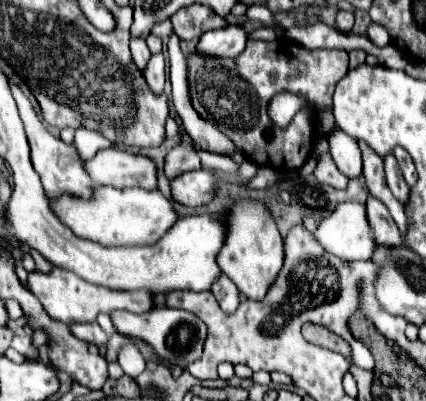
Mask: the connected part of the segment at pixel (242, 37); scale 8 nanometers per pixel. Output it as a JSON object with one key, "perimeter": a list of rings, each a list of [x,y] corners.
{"perimeter":[[[228,26],[222,30],[210,30],[200,36],[196,46],[198,54],[214,58],[236,58],[246,46],[248,34],[240,26]]]}

